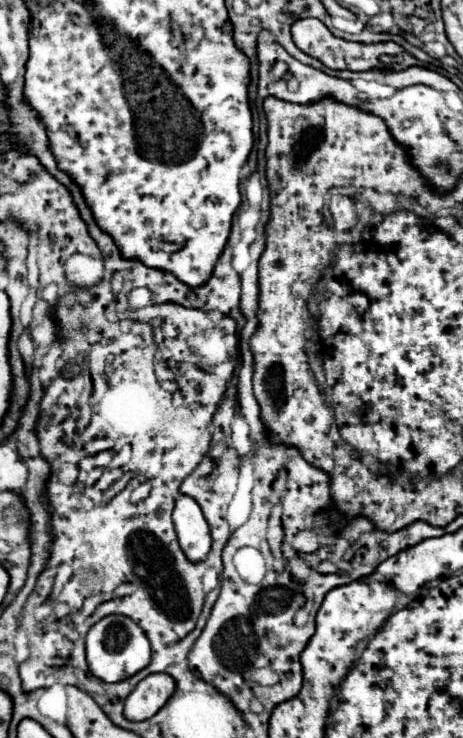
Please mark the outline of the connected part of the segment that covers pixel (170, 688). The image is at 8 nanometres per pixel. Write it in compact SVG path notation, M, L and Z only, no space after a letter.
M150 674L146 676L126 698L124 716L138 722L151 718L166 702L174 696L176 682L168 674Z

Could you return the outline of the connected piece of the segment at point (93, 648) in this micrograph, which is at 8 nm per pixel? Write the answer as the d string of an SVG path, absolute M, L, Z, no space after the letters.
M106 616L96 622L86 634L86 660L90 672L102 682L120 682L134 676L138 670L150 664L150 642L144 630L128 616Z

